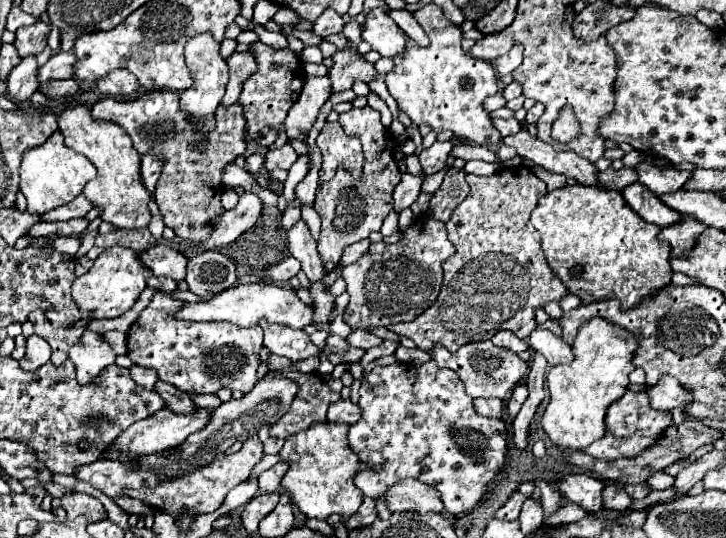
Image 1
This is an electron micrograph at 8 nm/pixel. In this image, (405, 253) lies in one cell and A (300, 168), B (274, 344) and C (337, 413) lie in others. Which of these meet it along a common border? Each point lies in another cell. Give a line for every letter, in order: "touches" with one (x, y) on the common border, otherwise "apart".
A: apart
B: apart
C: apart

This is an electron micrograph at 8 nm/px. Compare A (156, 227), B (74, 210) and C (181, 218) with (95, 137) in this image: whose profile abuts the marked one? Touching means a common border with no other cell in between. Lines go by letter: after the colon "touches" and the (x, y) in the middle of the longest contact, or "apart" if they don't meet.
A: touches (149, 211)
B: touches (89, 199)
C: touches (120, 126)

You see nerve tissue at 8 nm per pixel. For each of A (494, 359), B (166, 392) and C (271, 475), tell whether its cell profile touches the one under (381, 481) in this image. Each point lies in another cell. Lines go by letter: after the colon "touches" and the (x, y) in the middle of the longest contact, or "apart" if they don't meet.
A: touches (458, 374)
B: apart
C: apart

